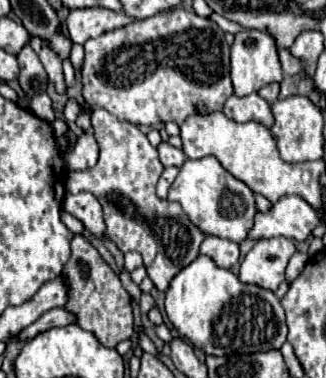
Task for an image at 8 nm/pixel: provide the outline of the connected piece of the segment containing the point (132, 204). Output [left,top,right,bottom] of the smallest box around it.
[67,109,205,291]

